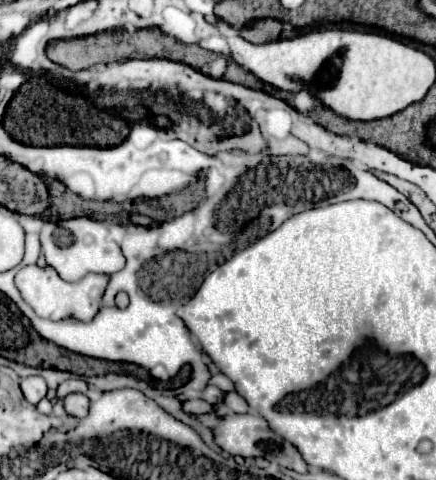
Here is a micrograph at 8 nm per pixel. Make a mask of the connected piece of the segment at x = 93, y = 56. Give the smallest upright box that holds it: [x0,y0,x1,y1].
[47,29,217,73]

